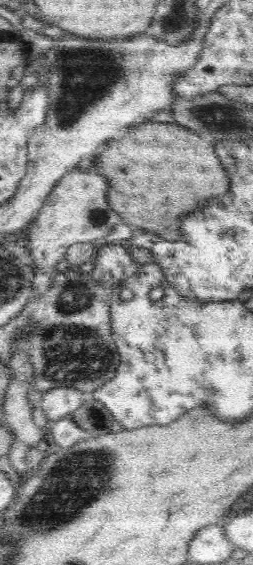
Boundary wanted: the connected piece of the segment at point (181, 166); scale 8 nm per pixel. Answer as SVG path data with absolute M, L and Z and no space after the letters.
M136 124L121 140L100 150L103 152L92 158L96 162L94 170L108 178L109 208L133 229L151 232L168 242L182 235L179 216L201 208L209 198L229 190L228 174L221 168L213 144L175 124Z

